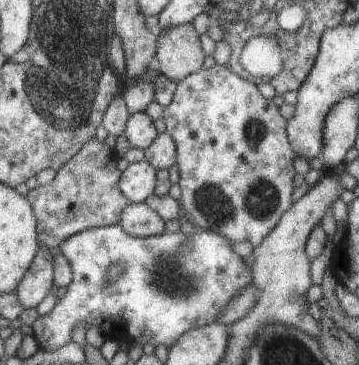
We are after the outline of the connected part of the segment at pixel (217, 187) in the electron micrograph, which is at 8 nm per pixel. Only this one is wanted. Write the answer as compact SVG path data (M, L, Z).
M215 65L212 68L202 68L198 72L185 76L185 79L176 84L173 98L169 105L163 107L161 114L165 122L164 133L169 134L173 138L177 156L177 170L179 171L179 188L181 189L181 196L179 196L179 205L184 215L192 224L197 224L199 228L205 230L213 230L225 236L225 240L229 242L239 243L247 241L253 248L257 244L261 244L261 240L269 234L269 230L281 219L281 216L290 208L291 194L293 192L293 178L295 172L293 169L293 152L287 139L285 130L286 121L278 112L278 107L272 100L265 100L257 91L256 85L236 76L226 65Z

